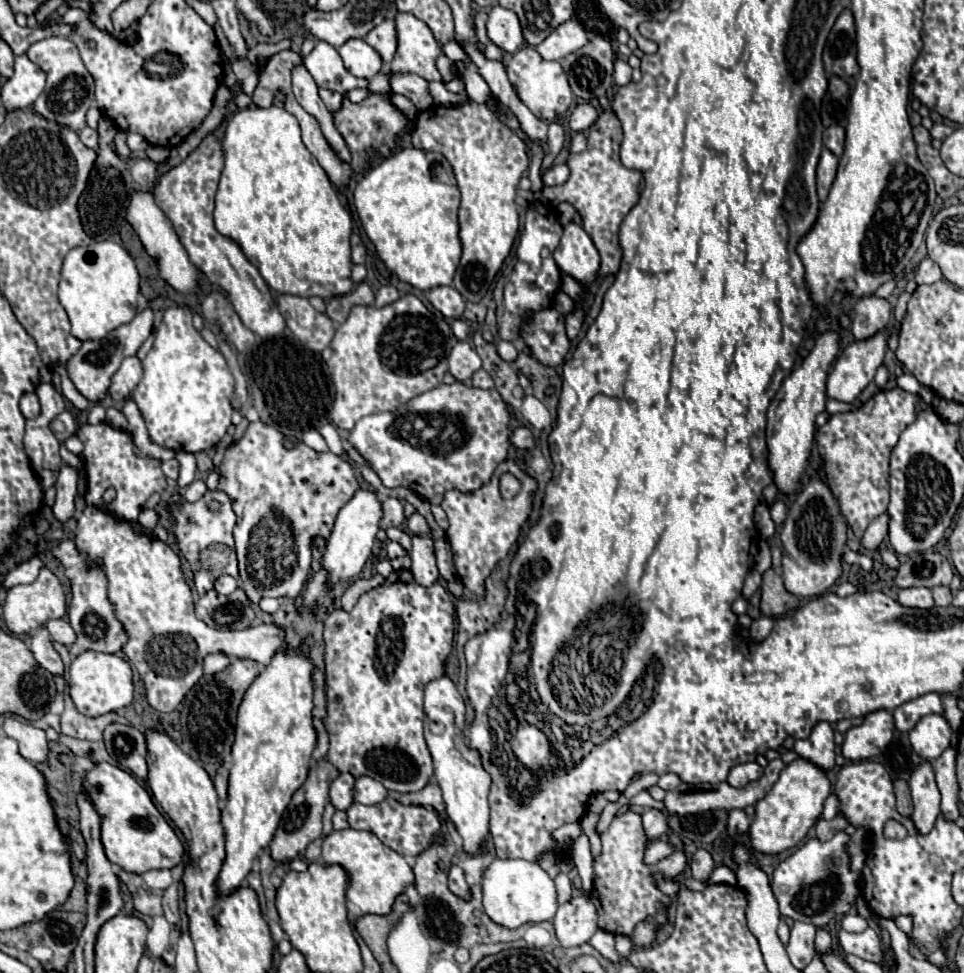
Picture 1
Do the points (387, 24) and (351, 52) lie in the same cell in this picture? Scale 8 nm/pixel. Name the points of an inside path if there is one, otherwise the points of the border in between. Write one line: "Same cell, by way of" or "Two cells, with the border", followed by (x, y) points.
Two cells, with the border (364, 38), (364, 41), (368, 43), (370, 47), (373, 47), (378, 52), (378, 55), (382, 58), (384, 70)

